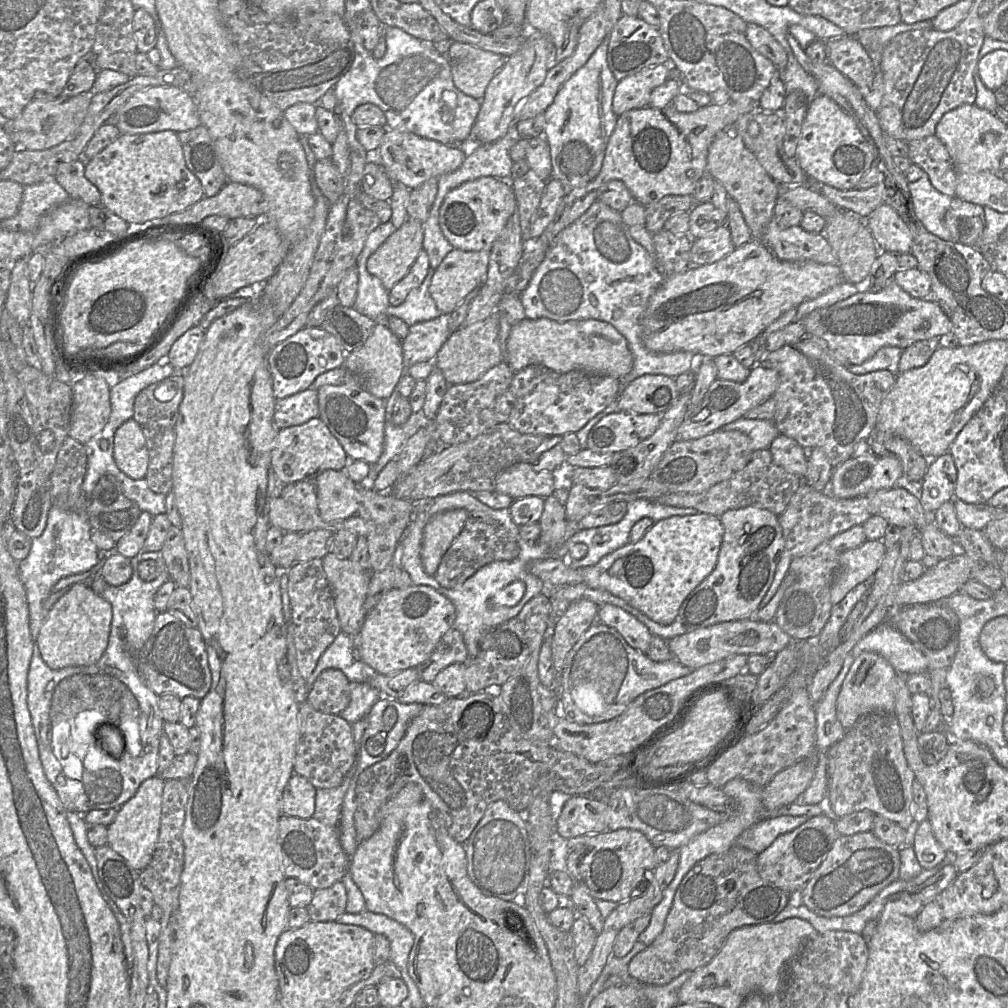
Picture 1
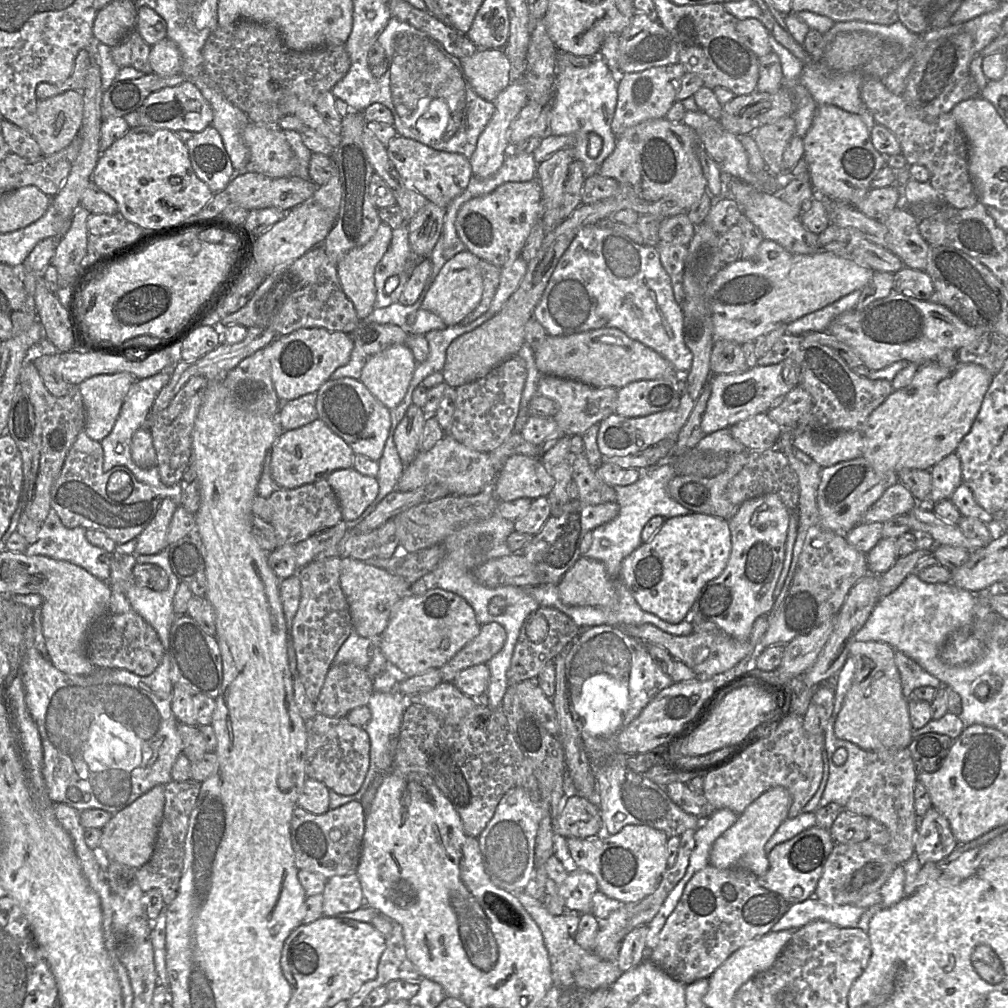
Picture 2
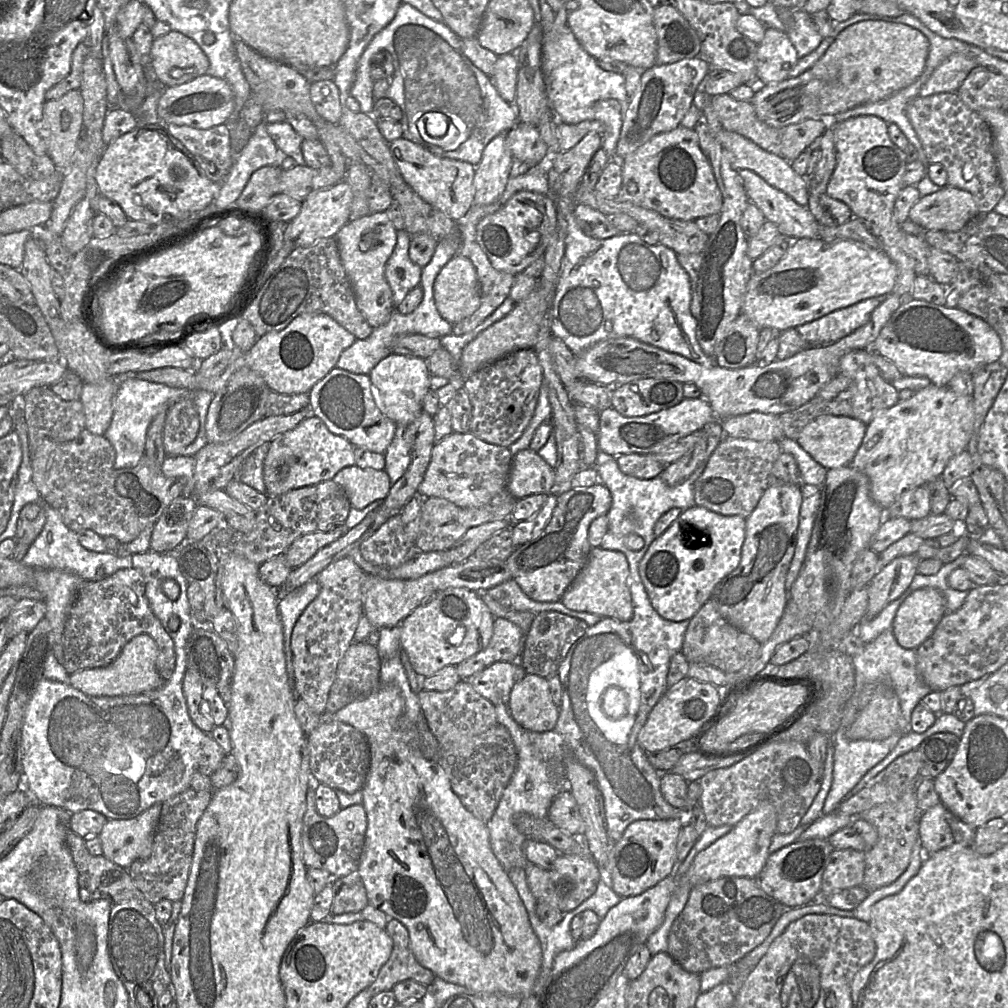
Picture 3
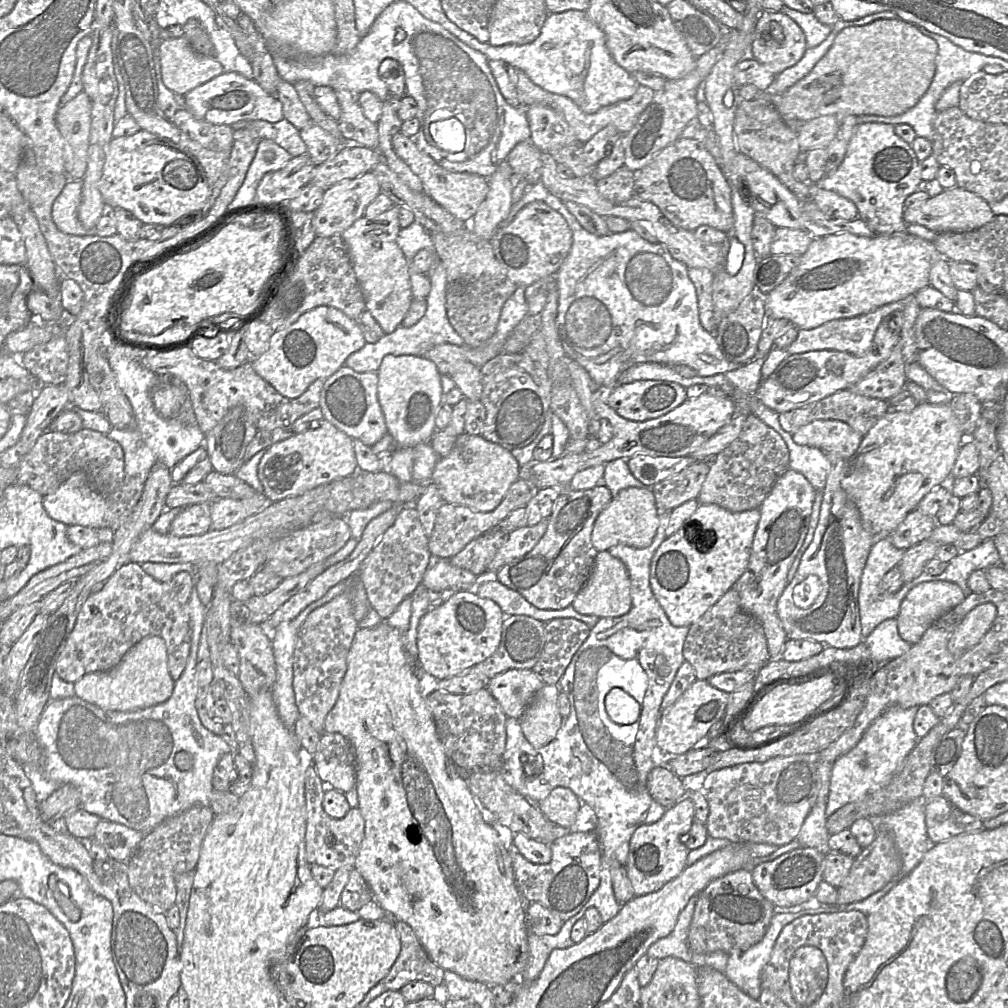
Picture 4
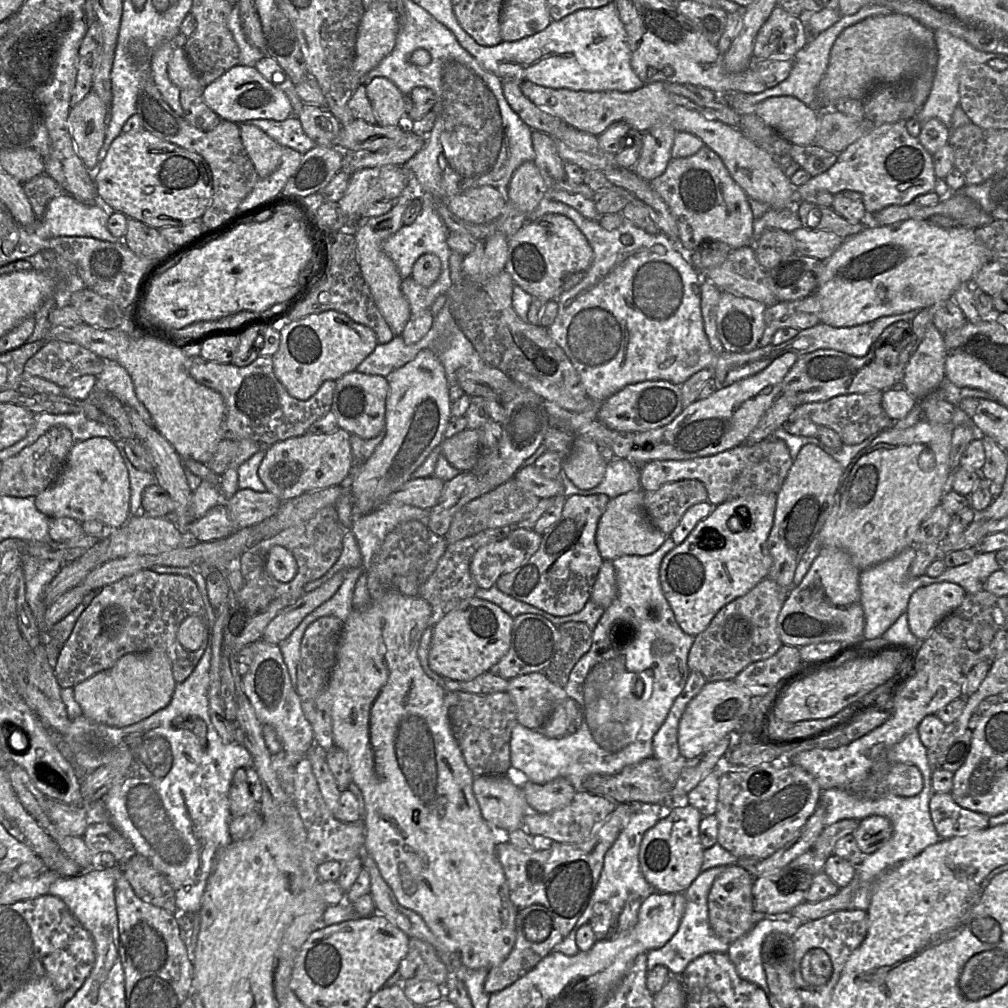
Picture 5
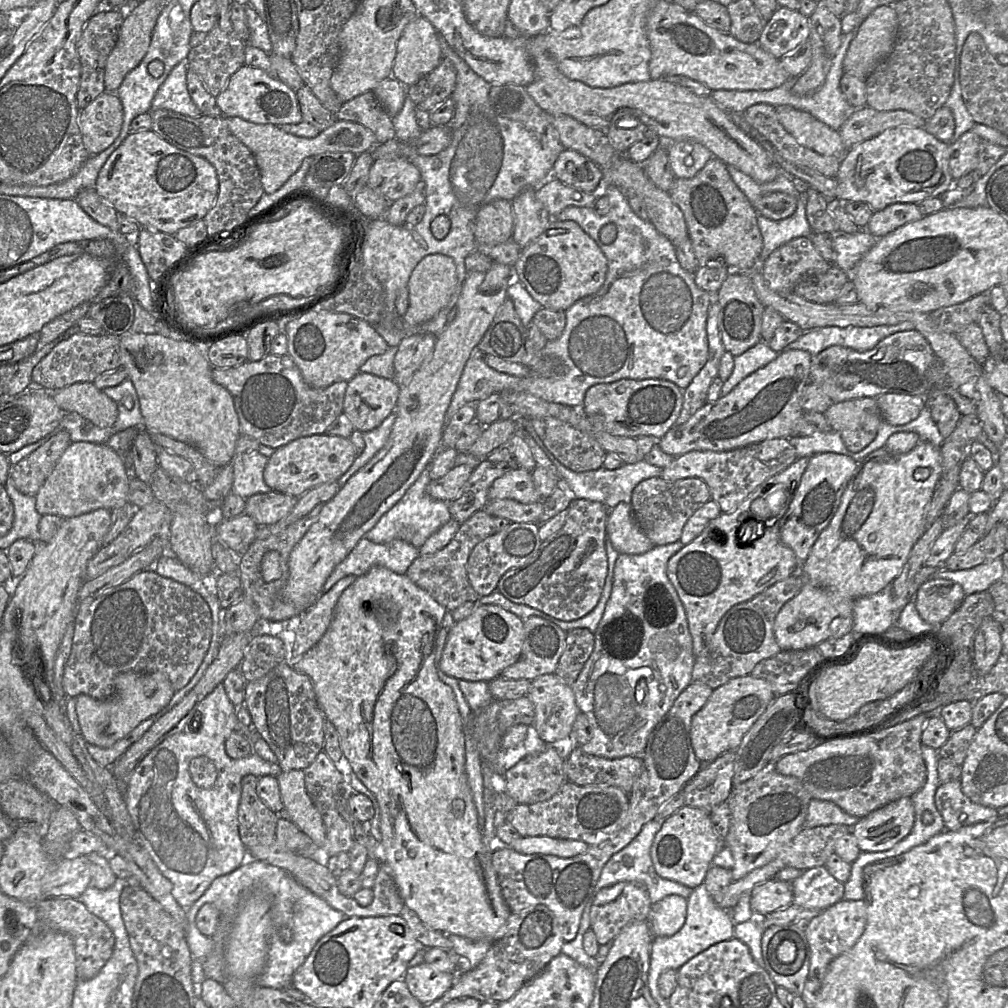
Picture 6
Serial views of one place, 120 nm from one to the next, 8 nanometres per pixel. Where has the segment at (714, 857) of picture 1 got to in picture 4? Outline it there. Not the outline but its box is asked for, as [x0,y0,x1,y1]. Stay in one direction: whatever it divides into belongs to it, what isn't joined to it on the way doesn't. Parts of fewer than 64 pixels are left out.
[689,870,775,954]

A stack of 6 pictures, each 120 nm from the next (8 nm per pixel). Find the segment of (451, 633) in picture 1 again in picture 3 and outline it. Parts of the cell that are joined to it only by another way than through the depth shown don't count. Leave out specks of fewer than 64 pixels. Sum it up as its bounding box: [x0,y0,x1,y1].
[456,618,526,679]

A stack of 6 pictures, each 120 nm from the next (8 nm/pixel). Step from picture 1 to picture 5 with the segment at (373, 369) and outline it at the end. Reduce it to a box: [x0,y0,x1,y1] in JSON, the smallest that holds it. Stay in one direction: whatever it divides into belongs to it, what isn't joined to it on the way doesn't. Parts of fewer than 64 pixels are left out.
[351,350,451,517]

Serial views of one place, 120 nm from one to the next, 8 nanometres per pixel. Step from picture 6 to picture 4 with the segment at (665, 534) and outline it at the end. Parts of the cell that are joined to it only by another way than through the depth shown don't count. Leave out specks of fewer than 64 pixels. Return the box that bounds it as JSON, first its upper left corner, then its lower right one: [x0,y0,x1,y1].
[651,460,710,512]

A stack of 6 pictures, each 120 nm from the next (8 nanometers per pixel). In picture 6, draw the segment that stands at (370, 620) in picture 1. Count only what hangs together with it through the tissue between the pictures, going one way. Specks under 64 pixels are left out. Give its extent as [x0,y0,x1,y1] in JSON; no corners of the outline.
[439,604,524,682]

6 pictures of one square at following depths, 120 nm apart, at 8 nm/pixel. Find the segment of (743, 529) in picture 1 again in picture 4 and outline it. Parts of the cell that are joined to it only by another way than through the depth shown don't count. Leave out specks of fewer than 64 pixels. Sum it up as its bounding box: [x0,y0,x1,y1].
[732,469,816,660]

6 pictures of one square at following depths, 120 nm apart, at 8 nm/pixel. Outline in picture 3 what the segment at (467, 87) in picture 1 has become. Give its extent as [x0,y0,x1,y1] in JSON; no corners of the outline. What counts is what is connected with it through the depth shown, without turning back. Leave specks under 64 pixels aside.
[489,53,518,104]

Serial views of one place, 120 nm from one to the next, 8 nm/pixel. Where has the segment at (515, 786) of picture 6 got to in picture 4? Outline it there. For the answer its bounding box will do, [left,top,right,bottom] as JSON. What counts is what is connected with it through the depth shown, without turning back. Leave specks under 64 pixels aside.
[537,787,582,831]

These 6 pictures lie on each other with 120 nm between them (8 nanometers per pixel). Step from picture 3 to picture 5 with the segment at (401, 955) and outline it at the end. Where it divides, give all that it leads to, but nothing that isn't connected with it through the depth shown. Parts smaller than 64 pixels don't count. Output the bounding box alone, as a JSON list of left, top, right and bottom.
[398,938,448,986]

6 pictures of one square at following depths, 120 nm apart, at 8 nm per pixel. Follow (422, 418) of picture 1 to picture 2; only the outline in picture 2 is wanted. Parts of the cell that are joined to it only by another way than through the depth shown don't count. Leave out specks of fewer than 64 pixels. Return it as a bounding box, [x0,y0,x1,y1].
[375,431,404,503]

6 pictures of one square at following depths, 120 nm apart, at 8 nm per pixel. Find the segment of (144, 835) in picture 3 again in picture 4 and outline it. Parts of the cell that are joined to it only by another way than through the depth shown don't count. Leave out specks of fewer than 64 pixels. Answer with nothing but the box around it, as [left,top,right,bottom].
[93,820,145,862]

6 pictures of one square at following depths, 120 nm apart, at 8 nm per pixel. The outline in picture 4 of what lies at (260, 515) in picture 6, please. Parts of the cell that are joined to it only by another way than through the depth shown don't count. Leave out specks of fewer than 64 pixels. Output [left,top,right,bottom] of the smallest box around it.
[210,493,272,530]

